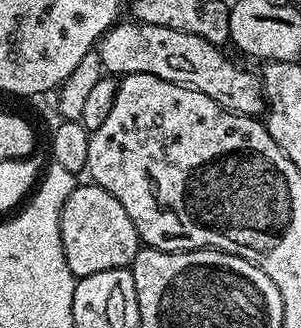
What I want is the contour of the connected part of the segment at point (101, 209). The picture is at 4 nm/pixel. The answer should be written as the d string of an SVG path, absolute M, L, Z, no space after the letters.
M76 185L75 190L69 192L69 200L65 200L65 208L61 208L59 213L65 260L76 280L97 272L130 267L141 248L139 233L133 220L129 220L129 212L125 212L125 208L121 208L121 204L117 204L117 200L109 196L105 188L86 185Z

